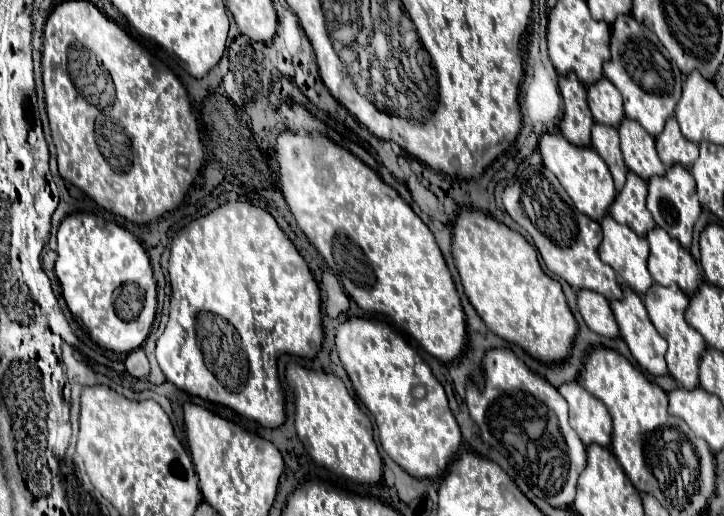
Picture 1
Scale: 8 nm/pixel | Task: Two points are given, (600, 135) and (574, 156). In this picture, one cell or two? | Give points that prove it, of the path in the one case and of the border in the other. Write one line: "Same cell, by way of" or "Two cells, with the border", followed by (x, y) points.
Two cells, with the border (591, 145), (599, 153), (599, 156), (603, 158), (605, 164), (607, 164), (609, 172), (613, 177), (615, 188), (618, 191)

